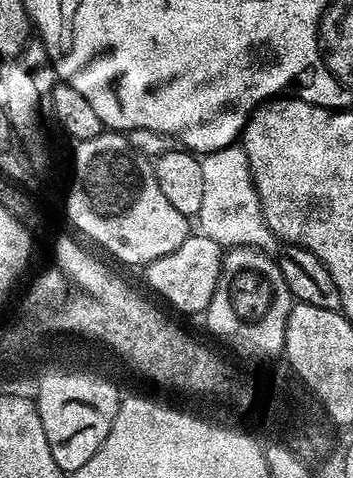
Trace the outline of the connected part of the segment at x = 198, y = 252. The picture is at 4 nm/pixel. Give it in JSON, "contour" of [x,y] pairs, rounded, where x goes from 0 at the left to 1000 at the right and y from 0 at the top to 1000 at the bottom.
{"contour":[[[544,492],[476,533],[411,556],[414,588],[484,638],[516,655],[581,657],[589,634],[612,609],[612,592],[629,573],[635,521],[601,500]]]}

